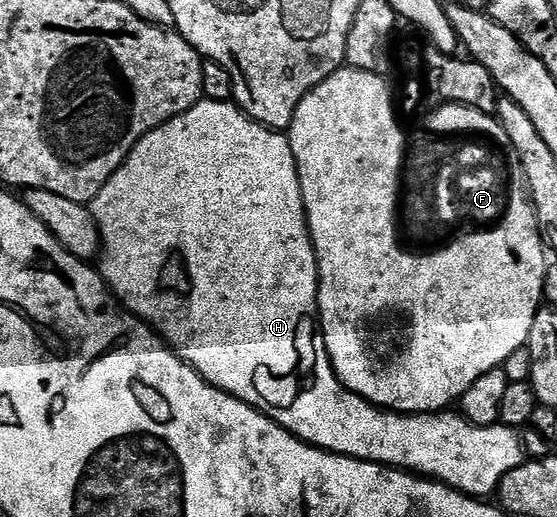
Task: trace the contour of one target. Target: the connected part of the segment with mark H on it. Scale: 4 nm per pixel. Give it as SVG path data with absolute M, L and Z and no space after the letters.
M202 100L195 103L186 114L180 114L170 120L170 122L163 123L159 128L155 128L147 136L140 138L135 144L135 148L126 158L122 166L114 172L111 180L107 180L107 184L103 184L103 188L99 192L99 196L95 196L91 203L93 212L93 219L101 233L101 248L103 253L100 255L99 273L105 280L106 286L109 287L114 298L125 307L129 313L134 314L136 318L140 318L142 322L152 326L162 338L165 339L170 350L173 350L177 355L186 362L191 368L195 368L199 372L199 376L203 376L203 380L210 382L215 388L219 388L223 392L227 392L231 396L235 396L239 400L243 400L247 404L251 404L261 414L265 414L273 422L277 422L284 428L290 430L293 435L301 439L302 442L307 442L311 446L317 446L321 450L329 450L332 454L346 454L349 458L358 458L364 462L377 462L381 466L392 466L398 470L412 472L418 476L424 476L435 482L442 482L444 486L449 486L453 490L459 490L462 494L470 496L489 496L496 491L497 486L503 480L503 476L507 476L507 472L511 472L515 468L519 468L523 461L523 451L521 448L521 435L516 429L502 426L473 426L466 422L464 418L458 416L453 412L438 412L435 414L398 414L392 410L382 410L379 406L373 406L367 399L359 397L355 392L351 392L344 384L339 381L337 374L333 371L333 365L329 359L329 353L325 347L323 336L319 333L319 315L317 312L317 254L313 250L313 241L309 235L309 225L305 219L305 205L303 204L303 196L299 188L299 176L297 175L297 165L295 164L295 156L291 152L291 144L288 137L282 131L270 130L262 122L255 122L240 106L233 102L210 102Z

